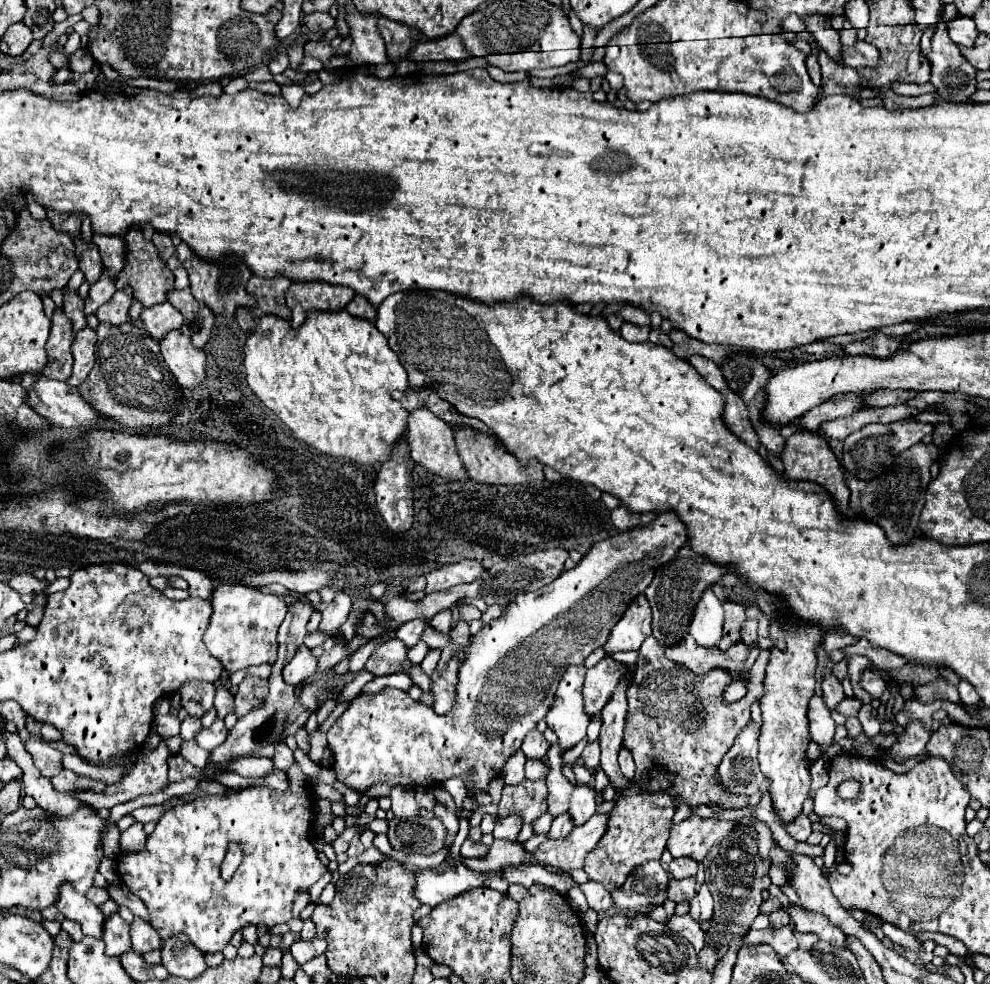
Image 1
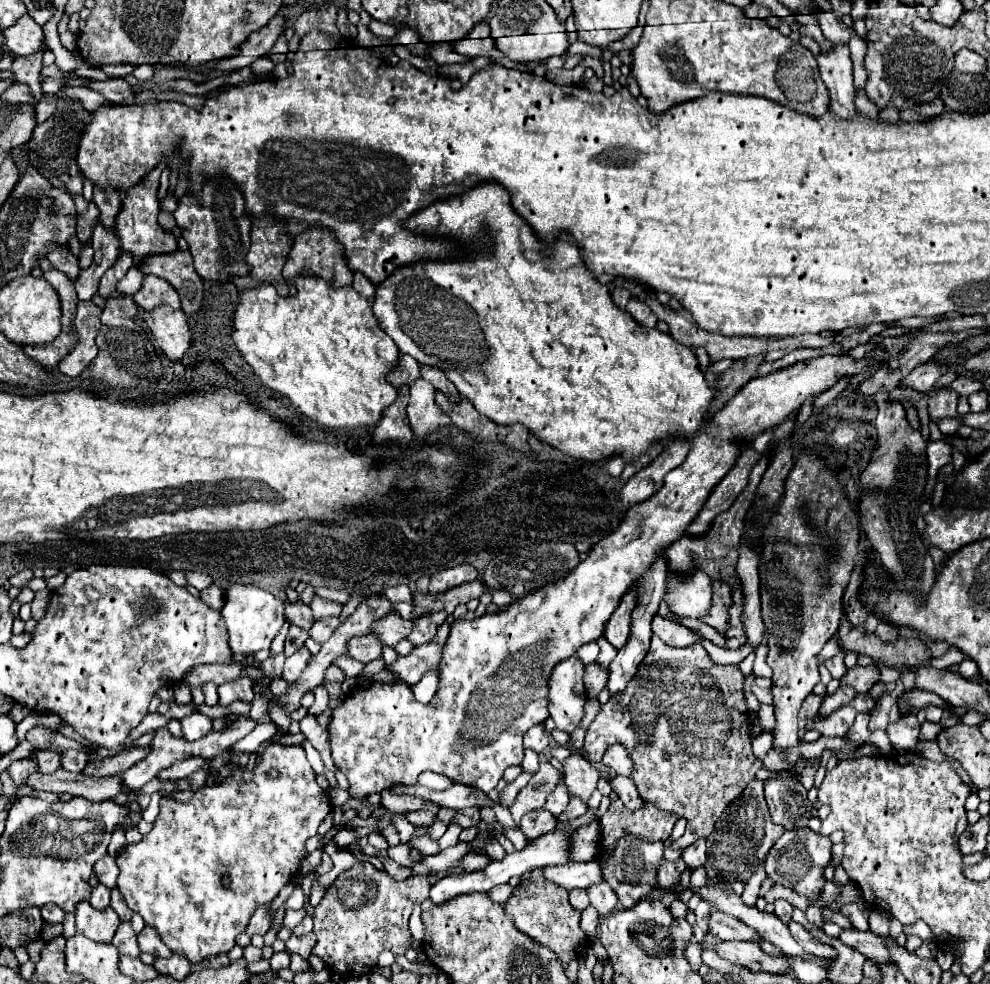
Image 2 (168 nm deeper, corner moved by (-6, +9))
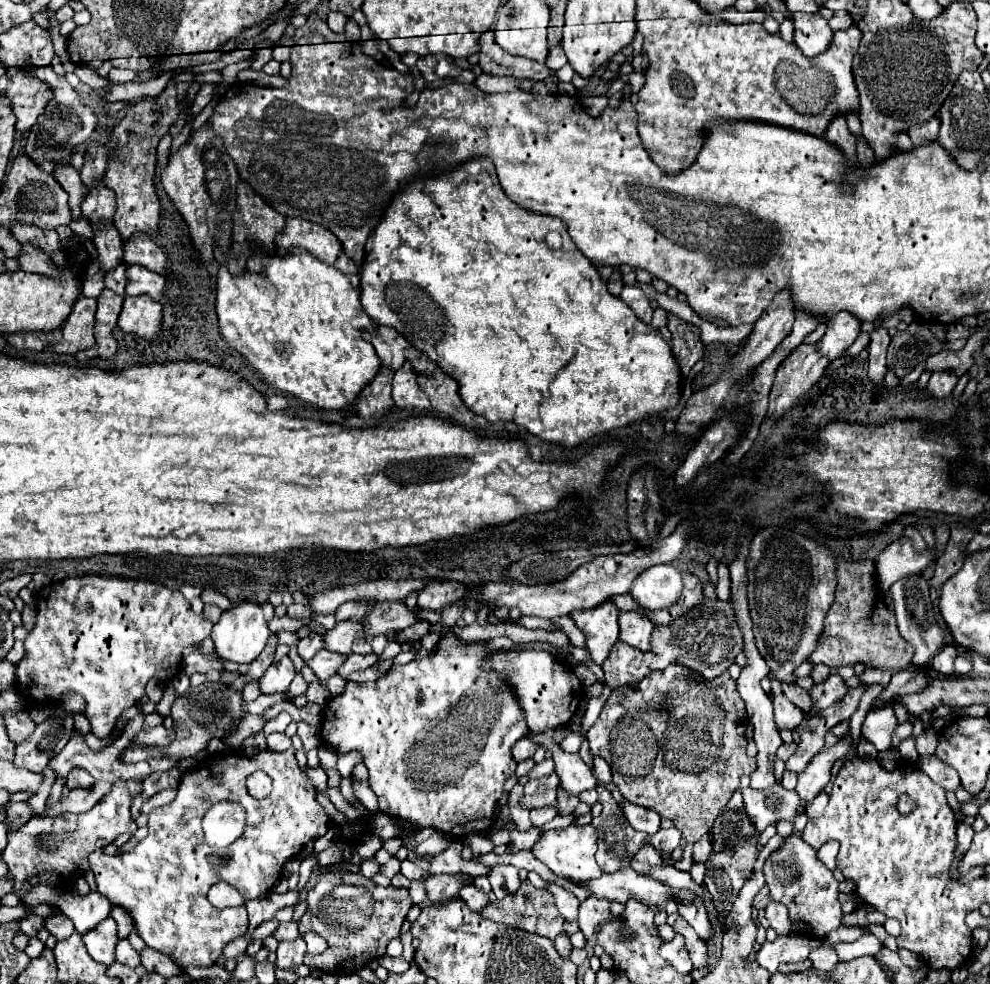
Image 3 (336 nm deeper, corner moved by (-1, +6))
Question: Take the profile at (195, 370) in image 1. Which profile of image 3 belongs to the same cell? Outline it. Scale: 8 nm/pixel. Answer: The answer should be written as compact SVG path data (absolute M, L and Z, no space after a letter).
M147 295L125 297L123 311L119 315L119 327L127 333L135 333L149 341L159 341L163 323L163 307Z

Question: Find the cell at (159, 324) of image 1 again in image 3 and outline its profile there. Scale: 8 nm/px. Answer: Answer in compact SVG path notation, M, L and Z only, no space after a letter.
M139 265L127 267L127 295L137 297L137 295L149 295L155 301L163 297L165 291L165 277L159 273L151 273Z

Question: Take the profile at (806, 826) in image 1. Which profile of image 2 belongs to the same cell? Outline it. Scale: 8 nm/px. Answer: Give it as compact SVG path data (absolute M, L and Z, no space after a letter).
M776 778L764 784L764 798L774 824L784 826L786 830L804 828L808 824L812 804L806 800L806 788L788 778Z

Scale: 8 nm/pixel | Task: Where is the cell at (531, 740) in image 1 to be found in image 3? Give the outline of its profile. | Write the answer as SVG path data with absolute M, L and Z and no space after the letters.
M523 737L523 739L519 739L515 745L513 745L513 757L517 759L517 761L523 761L523 759L531 759L533 757L533 753L537 751L537 743L535 741L531 741L529 737Z

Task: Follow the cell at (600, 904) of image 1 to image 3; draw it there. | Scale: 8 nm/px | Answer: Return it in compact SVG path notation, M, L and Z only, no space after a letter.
M587 897L579 905L579 927L585 933L585 939L589 941L595 933L595 929L609 919L609 901L607 899L597 899L597 897Z

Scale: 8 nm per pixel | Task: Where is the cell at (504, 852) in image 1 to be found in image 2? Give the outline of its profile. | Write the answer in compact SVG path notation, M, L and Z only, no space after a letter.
M474 850L462 858L462 868L464 868L464 872L476 872L476 870L484 870L488 862L490 862L490 858L486 856L486 852Z

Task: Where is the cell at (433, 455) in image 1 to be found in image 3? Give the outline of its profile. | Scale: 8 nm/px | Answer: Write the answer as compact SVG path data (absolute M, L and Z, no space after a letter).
M401 367L395 371L393 377L393 399L395 405L401 409L431 409L431 403L427 395L417 385L417 375L411 371L411 367Z

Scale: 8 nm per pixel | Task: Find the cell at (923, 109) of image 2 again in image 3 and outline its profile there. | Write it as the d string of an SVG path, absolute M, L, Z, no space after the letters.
M933 115L931 119L927 119L923 125L919 127L911 127L909 131L909 137L913 141L913 145L925 145L929 141L935 141L937 139L937 133L939 133L939 117Z

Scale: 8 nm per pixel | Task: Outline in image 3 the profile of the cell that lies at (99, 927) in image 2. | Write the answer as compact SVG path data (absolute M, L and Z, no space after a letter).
M107 917L103 923L99 923L95 929L87 931L83 935L83 941L87 945L89 955L105 965L111 965L115 961L115 943L117 943L117 923Z

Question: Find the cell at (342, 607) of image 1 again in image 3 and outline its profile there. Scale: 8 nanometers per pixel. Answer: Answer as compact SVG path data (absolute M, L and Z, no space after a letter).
M311 633L311 635L303 637L303 639L299 639L299 645L297 645L299 655L303 657L303 661L311 661L313 655L315 655L317 651L321 651L323 647L325 647L325 639L323 639L323 635L319 635L319 633Z

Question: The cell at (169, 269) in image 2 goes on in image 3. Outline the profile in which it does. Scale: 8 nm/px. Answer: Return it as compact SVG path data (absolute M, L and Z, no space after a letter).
M133 235L123 245L123 251L125 251L125 265L127 267L141 265L149 271L163 275L163 277L169 275L169 271L167 271L169 259L167 259L165 251L153 239L147 239L147 235Z

